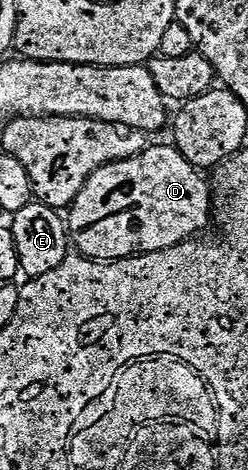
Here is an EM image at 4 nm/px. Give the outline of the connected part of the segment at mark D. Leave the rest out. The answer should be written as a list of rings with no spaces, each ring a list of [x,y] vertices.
[[[173,144],[168,146],[153,146],[141,151],[134,158],[128,158],[122,162],[108,162],[103,168],[99,168],[88,180],[85,181],[84,188],[79,192],[79,196],[73,201],[72,206],[67,211],[67,225],[71,235],[71,242],[80,253],[86,258],[107,263],[116,262],[123,258],[131,258],[139,254],[157,254],[161,250],[170,250],[173,246],[179,246],[198,237],[200,230],[205,230],[211,226],[211,219],[215,214],[215,199],[211,193],[210,183],[205,183],[205,178],[198,167],[189,163]]]

